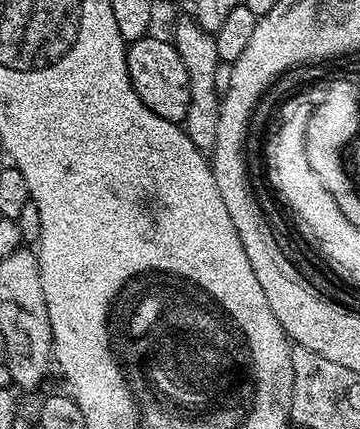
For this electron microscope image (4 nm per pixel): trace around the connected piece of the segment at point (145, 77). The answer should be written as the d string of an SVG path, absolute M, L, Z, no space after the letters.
M148 35L127 45L129 79L133 83L133 91L141 95L141 103L145 103L149 111L161 115L161 119L181 123L189 111L189 75L174 44L155 36Z

